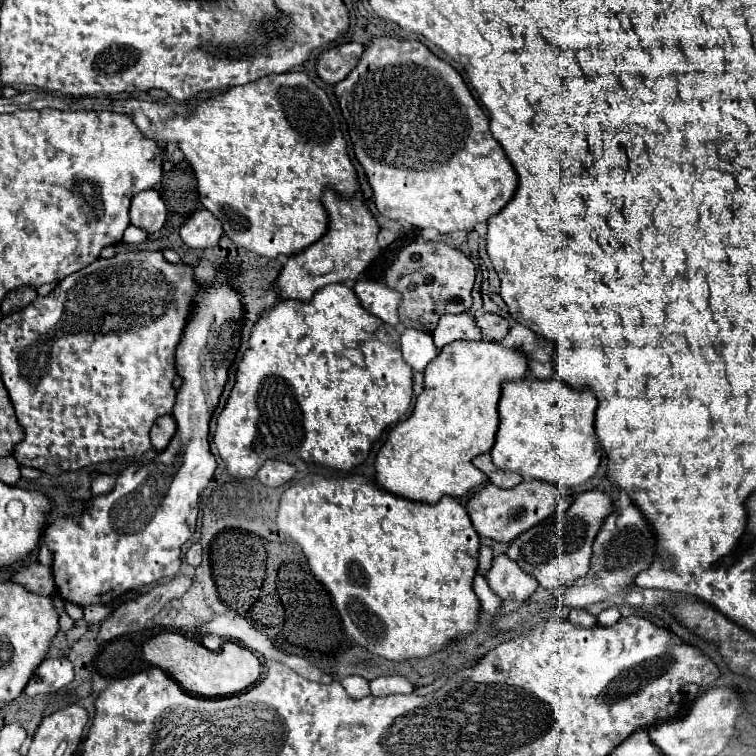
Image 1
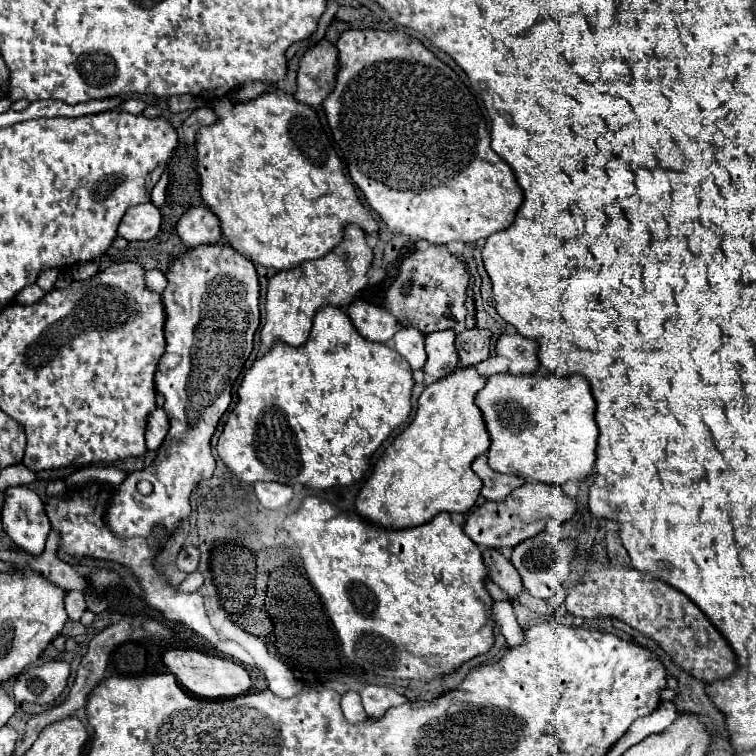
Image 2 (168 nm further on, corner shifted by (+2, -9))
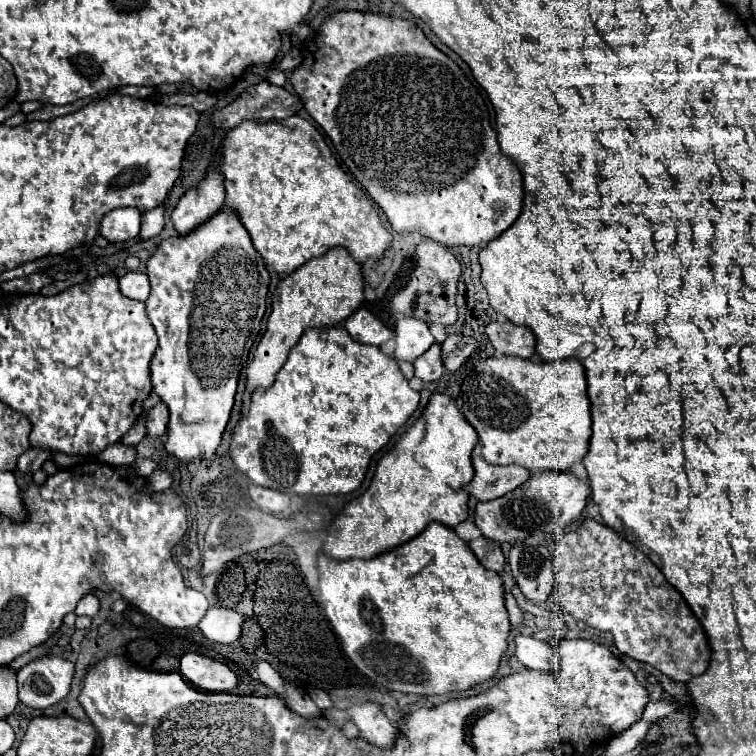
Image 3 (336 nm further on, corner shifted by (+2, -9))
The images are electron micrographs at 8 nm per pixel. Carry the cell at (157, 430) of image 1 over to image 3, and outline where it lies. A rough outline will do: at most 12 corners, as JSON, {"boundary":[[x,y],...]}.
{"boundary":[[155,404],[147,416],[147,434],[163,436],[169,410]]}

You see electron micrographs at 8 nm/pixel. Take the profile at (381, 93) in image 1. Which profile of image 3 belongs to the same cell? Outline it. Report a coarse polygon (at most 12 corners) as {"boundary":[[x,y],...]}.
{"boundary":[[333,12],[291,84],[395,232],[501,236],[523,176],[415,22]]}

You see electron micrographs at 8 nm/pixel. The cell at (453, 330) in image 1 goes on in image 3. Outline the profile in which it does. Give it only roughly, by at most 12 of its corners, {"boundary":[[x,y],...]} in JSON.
{"boundary":[[439,344],[415,362],[415,376],[435,382],[443,374]]}

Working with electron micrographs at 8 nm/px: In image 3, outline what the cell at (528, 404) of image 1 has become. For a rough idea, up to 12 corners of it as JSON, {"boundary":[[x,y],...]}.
{"boundary":[[485,358],[459,408],[491,464],[569,470],[591,412],[577,358]]}

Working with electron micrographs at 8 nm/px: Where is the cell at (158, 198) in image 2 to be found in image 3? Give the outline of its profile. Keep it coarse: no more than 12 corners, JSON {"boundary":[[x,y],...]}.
{"boundary":[[163,206],[143,214],[139,238],[163,230]]}

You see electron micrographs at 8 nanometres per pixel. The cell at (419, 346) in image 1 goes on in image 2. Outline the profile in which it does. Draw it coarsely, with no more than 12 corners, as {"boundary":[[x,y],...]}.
{"boundary":[[401,328],[393,348],[409,362],[423,370],[425,336],[419,330]]}

